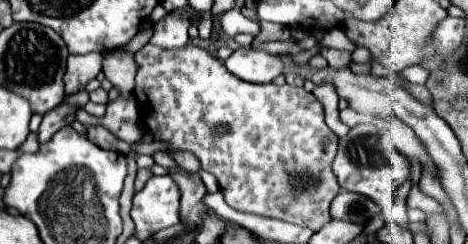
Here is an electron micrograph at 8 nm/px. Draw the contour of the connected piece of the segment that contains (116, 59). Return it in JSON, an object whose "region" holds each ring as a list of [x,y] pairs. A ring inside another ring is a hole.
{"region":[[[111,51],[103,59],[103,73],[105,77],[121,91],[121,97],[133,99],[133,77],[137,71],[137,63],[133,59],[133,53],[129,51]]]}

